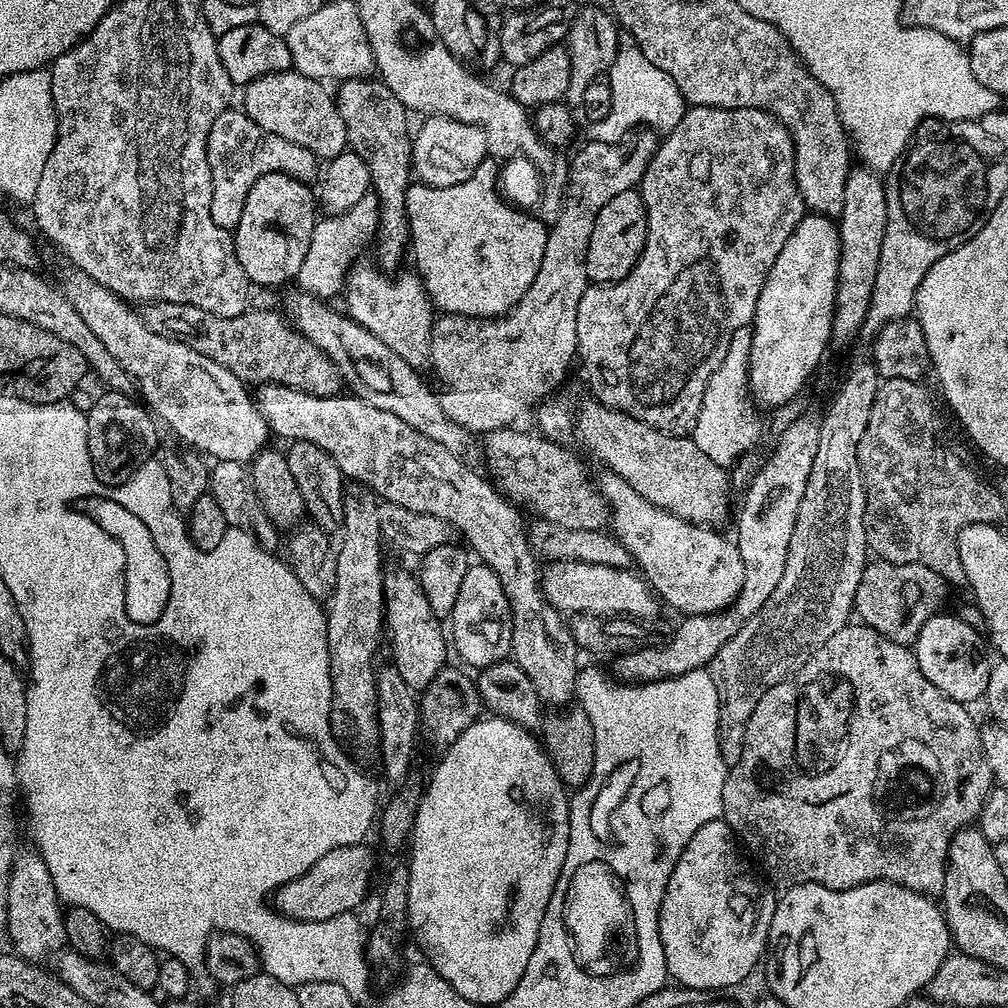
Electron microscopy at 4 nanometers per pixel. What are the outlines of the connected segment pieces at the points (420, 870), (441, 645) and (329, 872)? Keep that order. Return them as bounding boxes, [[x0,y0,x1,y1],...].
[[406,715,570,1006],[384,567,450,690],[274,843,376,922]]

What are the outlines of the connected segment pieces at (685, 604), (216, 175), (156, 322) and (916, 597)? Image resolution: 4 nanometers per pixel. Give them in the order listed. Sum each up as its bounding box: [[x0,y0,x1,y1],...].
[[598,471,744,616],[206,110,318,230],[142,300,341,396],[855,558,949,645]]

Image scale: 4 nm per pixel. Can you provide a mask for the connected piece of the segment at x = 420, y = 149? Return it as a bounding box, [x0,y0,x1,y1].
[412,116,488,186]

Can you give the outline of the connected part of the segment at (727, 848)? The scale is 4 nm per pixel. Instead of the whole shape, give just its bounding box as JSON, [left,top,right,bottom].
[660,819,777,990]

